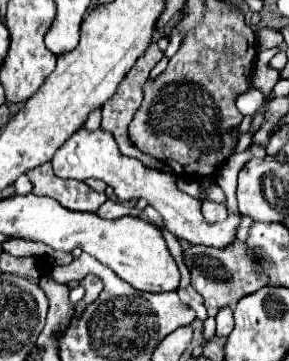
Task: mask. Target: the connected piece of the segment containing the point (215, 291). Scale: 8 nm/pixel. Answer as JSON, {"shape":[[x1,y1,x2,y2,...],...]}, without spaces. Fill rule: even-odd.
{"shape":[[241,216,241,226,235,242,227,244,225,248,211,248,211,246,191,246,185,250,185,262,191,270,191,286,205,298,205,306,209,316,217,316,223,306,233,306,241,298,270,284,269,279,257,272,257,262,246,250,243,242,243,226,249,226,251,218]]}

